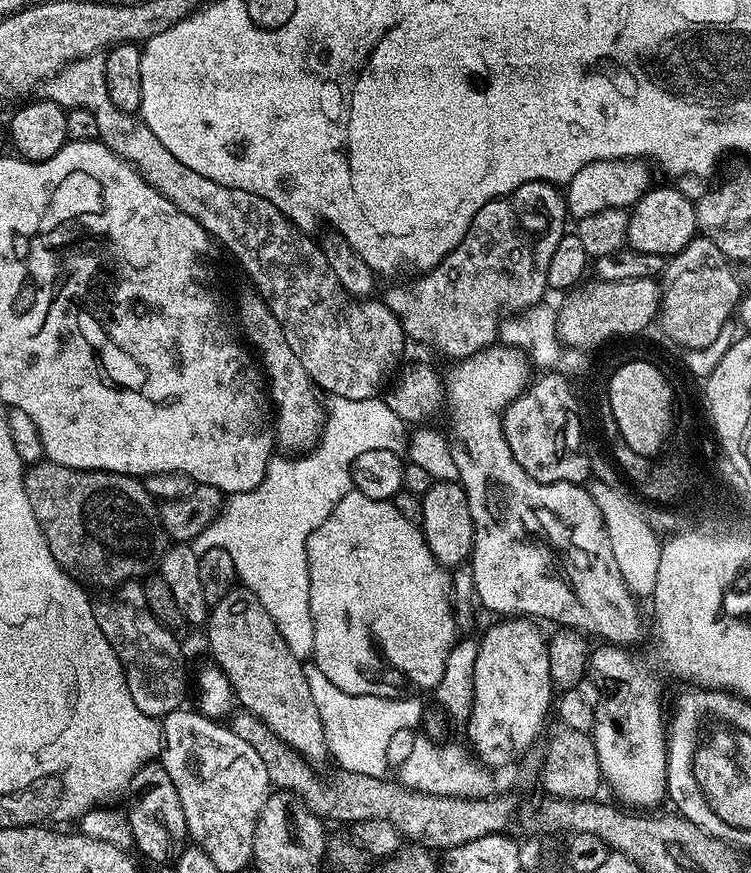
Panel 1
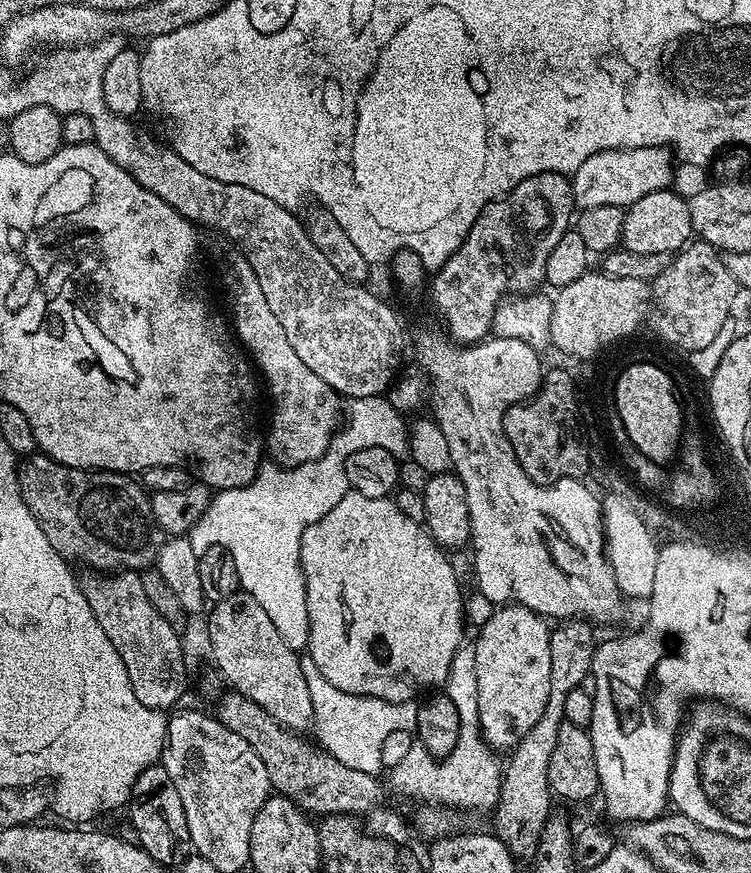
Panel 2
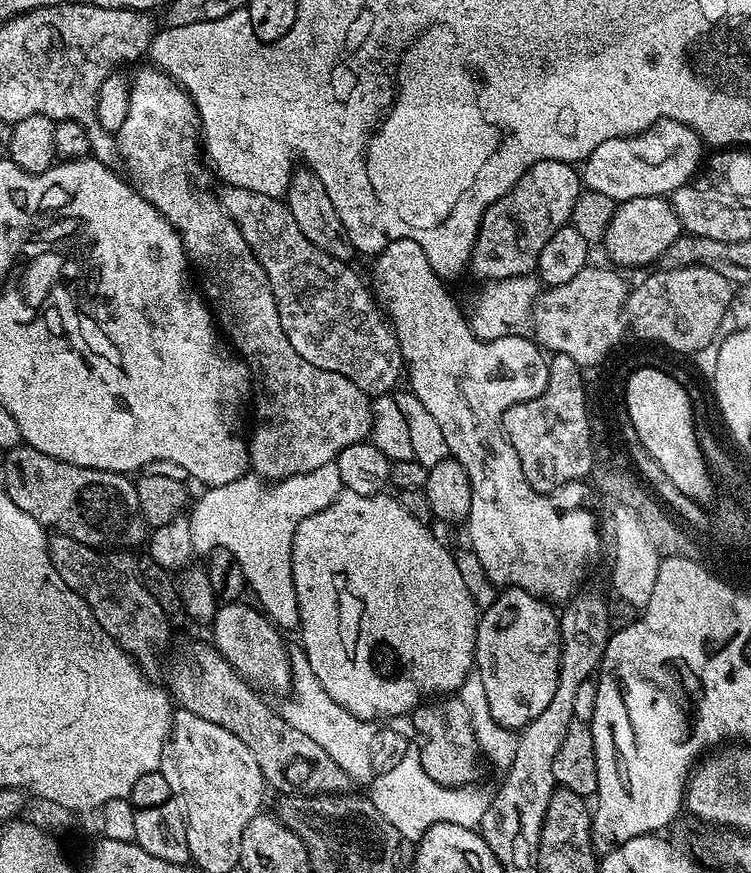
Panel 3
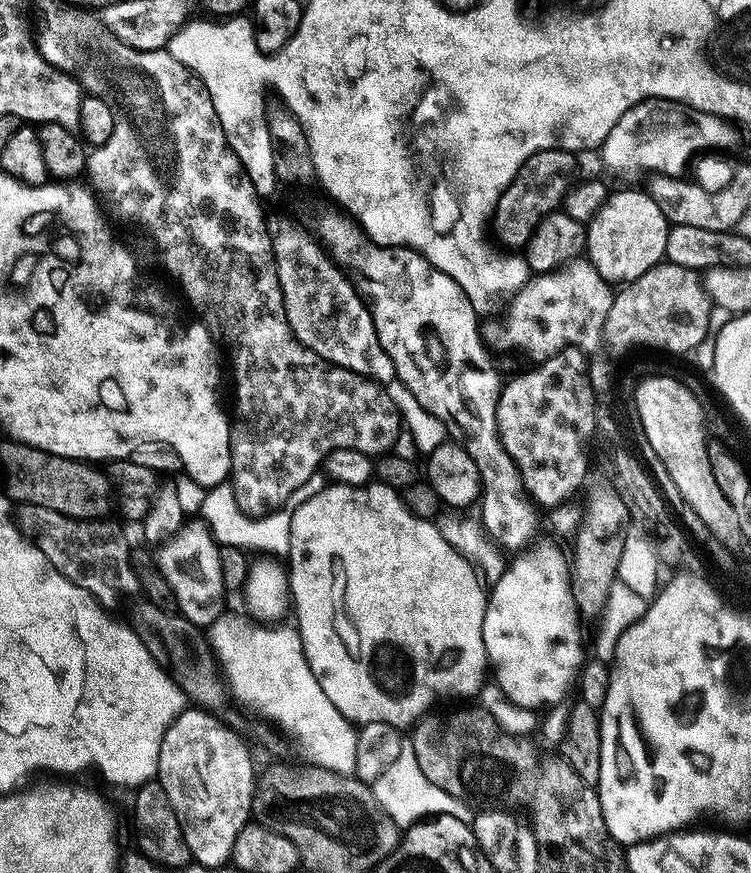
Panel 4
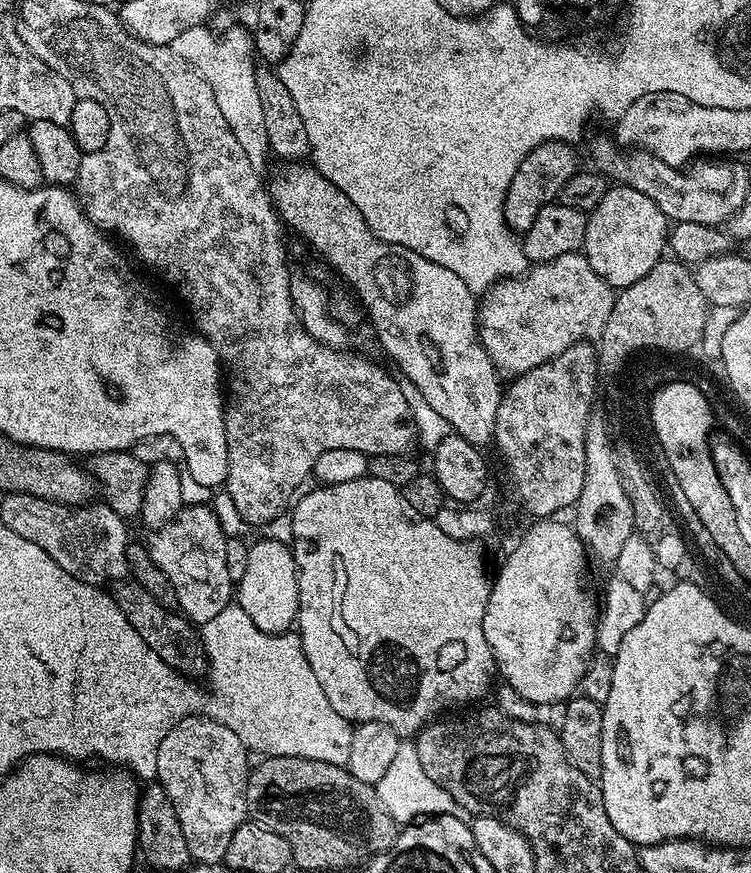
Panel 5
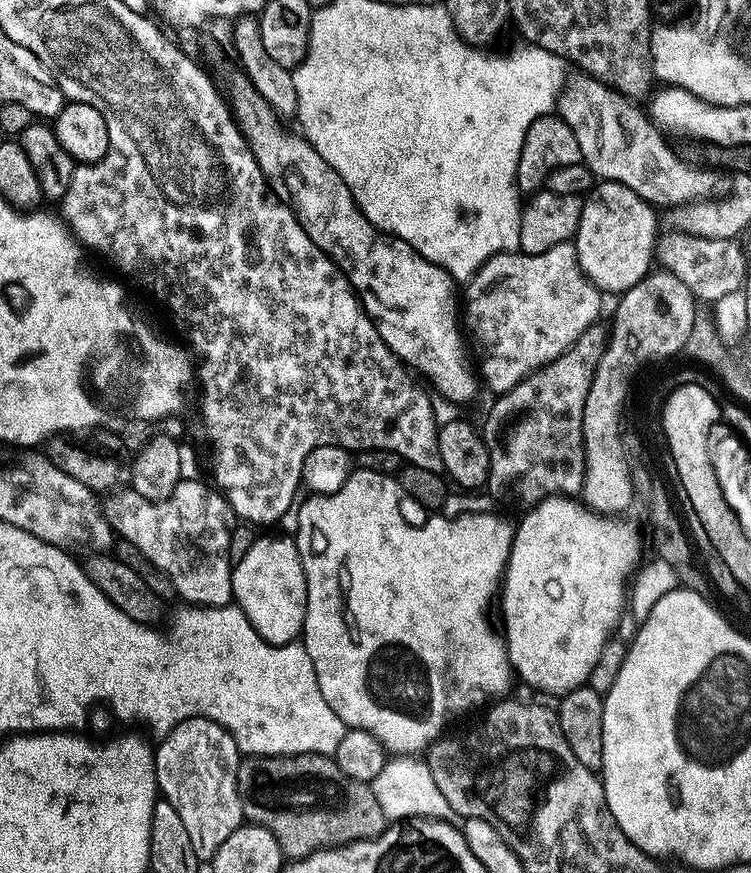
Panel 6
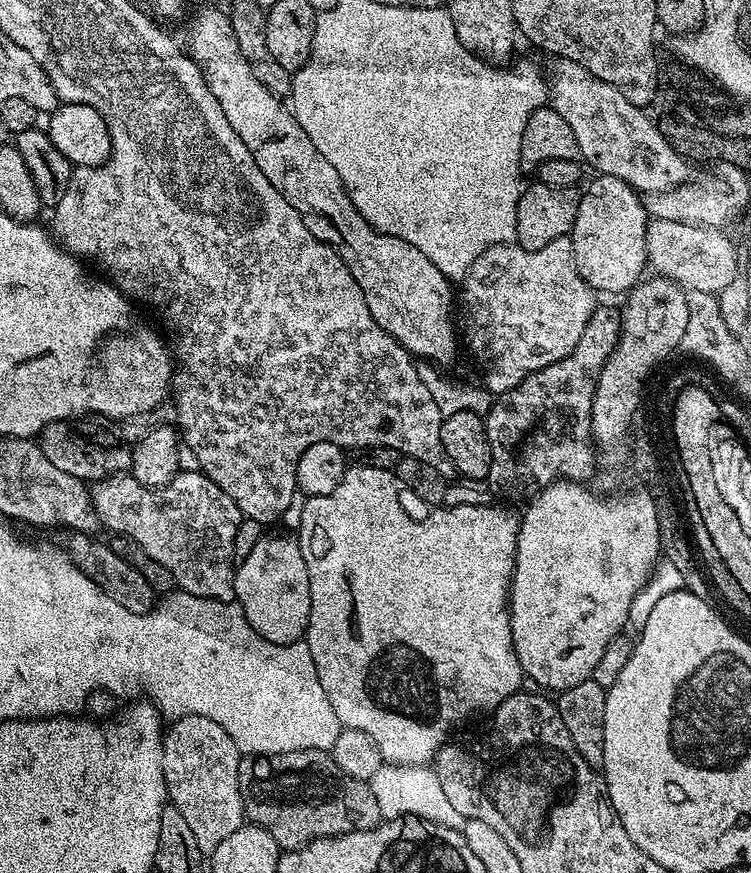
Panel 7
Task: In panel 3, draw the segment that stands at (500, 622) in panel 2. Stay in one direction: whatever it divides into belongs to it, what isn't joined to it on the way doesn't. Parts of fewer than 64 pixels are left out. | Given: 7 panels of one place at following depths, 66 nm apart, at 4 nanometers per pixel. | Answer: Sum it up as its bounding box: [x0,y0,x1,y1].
[475,587,560,730]

